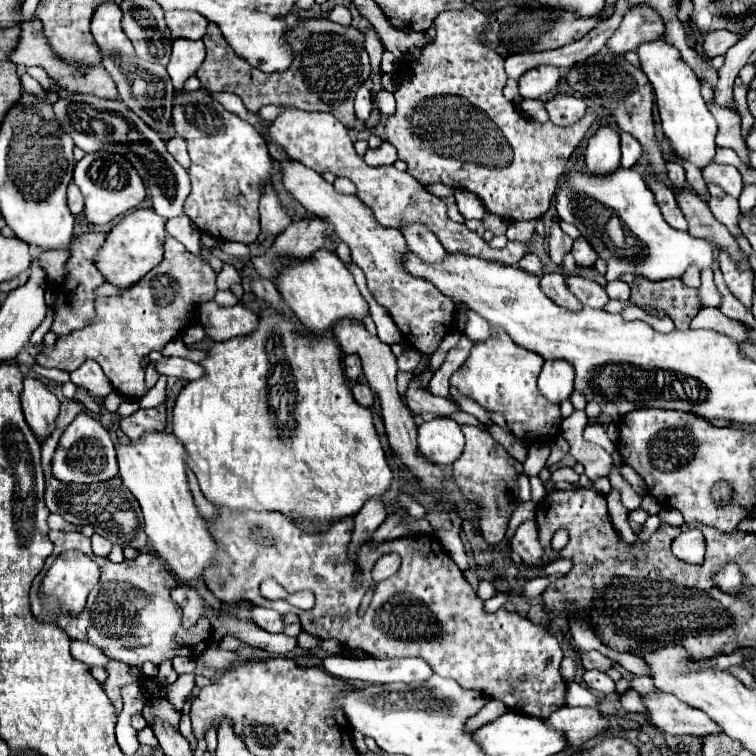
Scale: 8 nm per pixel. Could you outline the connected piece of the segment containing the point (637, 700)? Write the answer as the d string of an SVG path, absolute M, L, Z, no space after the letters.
M629 688L629 690L621 696L621 704L623 704L623 708L625 708L627 712L639 712L639 714L643 714L643 716L651 722L651 714L649 714L649 710L645 708L643 698L641 698L633 688Z

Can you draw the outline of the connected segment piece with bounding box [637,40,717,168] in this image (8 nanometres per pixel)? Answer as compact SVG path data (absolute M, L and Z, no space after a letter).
M655 40L649 44L641 44L637 50L643 72L647 74L649 82L653 84L657 108L661 114L663 132L673 144L673 150L681 162L693 164L697 168L707 166L715 158L715 136L717 136L717 122L707 110L707 104L699 92L699 80L693 76L693 70L683 64L683 60L677 56L677 48L671 44L665 44L665 40Z

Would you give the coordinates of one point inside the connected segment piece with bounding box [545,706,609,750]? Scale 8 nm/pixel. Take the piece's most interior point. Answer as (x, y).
(578, 724)

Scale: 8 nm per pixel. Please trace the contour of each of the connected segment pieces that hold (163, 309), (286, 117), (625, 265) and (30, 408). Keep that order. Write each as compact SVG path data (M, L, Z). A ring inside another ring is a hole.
M167 236L165 256L159 266L147 272L137 284L133 284L123 296L97 298L97 320L73 336L63 336L51 350L43 350L37 356L37 364L45 368L59 368L73 372L85 360L95 360L111 380L113 388L131 400L139 400L147 394L145 368L141 360L153 350L163 350L169 340L181 336L193 320L197 320L197 308L215 296L215 272L213 268L191 254L181 242Z
M225 92L225 94L217 94L213 96L227 112L239 116L241 120L253 124L257 128L257 132L267 140L267 142L275 142L279 144L293 160L299 160L303 164L307 164L309 168L313 168L319 174L331 172L337 178L349 178L355 186L357 186L357 196L361 198L361 202L371 208L377 224L385 226L385 228L405 228L407 224L423 224L427 226L443 244L443 248L449 254L465 254L465 256L477 256L489 262L499 262L499 264L507 264L507 266L517 266L517 262L521 260L521 256L529 250L527 244L521 242L509 242L505 248L497 250L491 248L483 238L479 238L475 232L471 232L465 224L457 224L447 216L447 204L437 198L435 194L431 194L423 184L419 184L411 174L407 172L399 172L393 166L377 166L371 168L365 164L365 160L361 156L357 156L349 134L345 130L345 126L341 126L331 114L327 112L313 112L313 110L301 110L301 108L285 108L269 126L263 124L263 120L259 118L259 114L249 112L243 104L243 100L237 94Z
M573 168L567 174L567 184L557 192L557 212L563 222L575 224L597 256L605 260L607 280L617 280L623 274L647 280L681 278L689 266L697 266L699 270L713 266L713 246L703 238L693 238L689 232L671 228L665 222L653 192L635 170L619 168L613 176L597 180L585 176L583 170ZM611 218L619 218L623 236L611 238L607 234L607 222Z
M25 376L21 406L27 424L39 436L39 440L45 440L51 434L53 422L59 414L59 404L61 402L57 400L57 396L39 378Z

